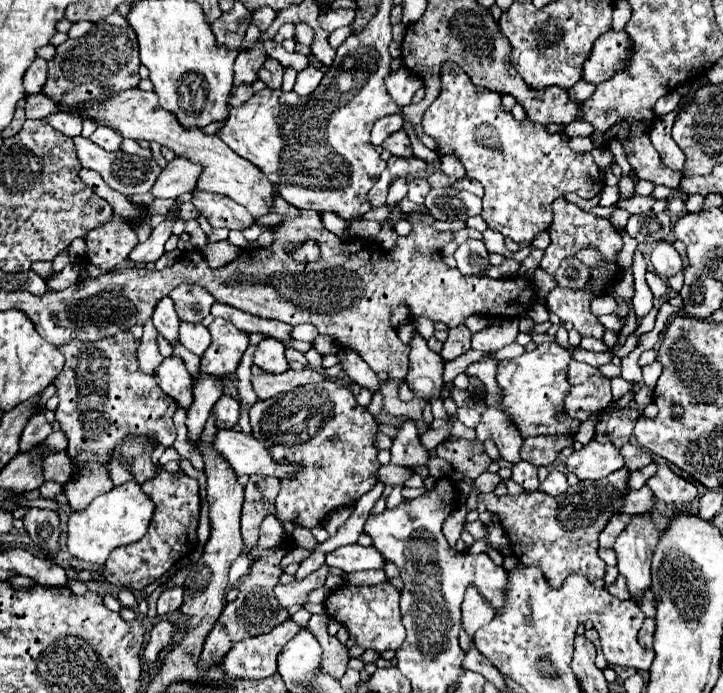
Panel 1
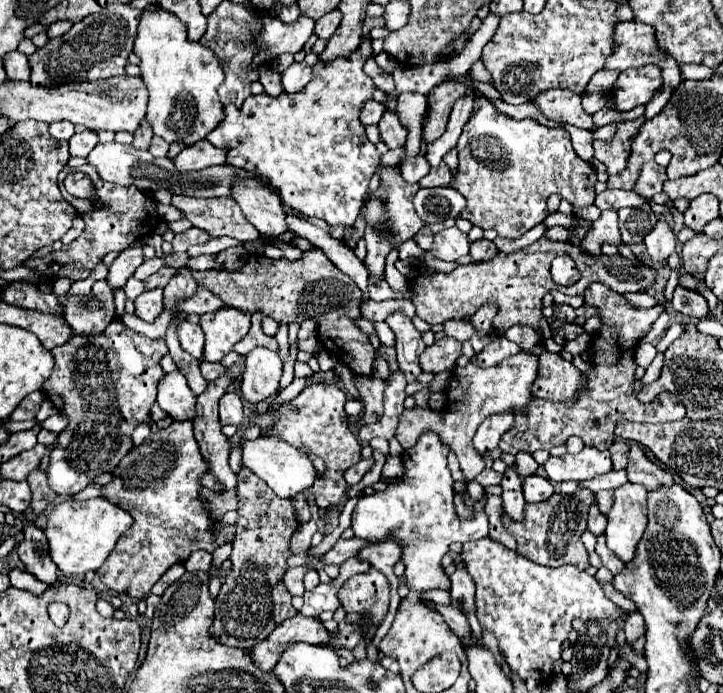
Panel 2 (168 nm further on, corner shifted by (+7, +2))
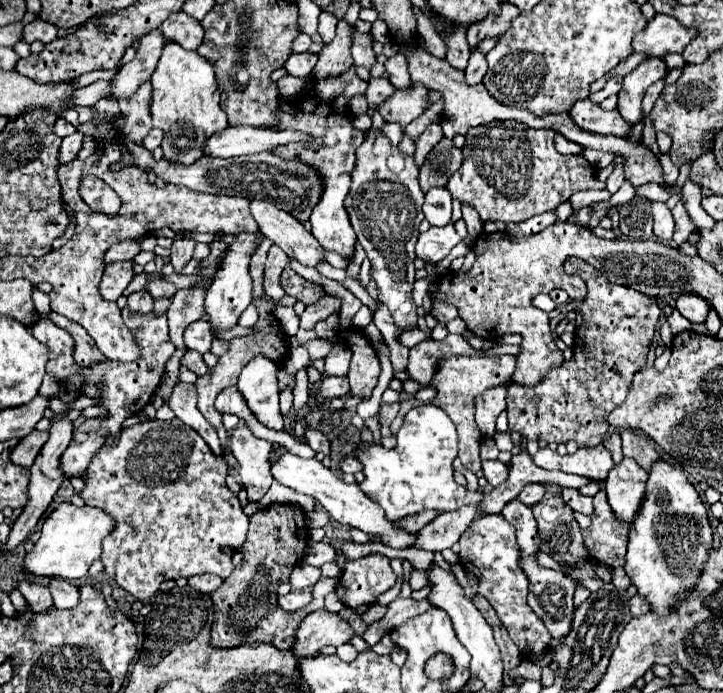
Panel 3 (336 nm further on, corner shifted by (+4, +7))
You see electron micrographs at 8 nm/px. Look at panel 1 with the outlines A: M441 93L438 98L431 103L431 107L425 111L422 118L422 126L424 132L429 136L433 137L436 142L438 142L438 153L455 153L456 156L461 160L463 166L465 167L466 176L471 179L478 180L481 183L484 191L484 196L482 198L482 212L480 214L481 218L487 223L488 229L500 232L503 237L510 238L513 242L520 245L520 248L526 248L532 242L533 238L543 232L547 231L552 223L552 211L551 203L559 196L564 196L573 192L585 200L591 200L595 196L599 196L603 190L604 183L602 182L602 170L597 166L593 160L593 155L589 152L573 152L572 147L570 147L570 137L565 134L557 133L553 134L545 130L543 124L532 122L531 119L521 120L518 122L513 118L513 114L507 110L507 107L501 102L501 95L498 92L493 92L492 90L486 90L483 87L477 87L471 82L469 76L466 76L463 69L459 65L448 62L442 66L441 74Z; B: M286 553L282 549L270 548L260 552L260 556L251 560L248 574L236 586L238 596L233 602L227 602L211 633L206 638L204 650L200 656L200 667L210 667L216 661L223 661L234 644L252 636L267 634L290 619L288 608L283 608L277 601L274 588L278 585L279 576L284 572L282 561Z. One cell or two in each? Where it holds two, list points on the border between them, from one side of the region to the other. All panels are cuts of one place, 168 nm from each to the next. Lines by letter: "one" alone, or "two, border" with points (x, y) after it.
A: one
B: one

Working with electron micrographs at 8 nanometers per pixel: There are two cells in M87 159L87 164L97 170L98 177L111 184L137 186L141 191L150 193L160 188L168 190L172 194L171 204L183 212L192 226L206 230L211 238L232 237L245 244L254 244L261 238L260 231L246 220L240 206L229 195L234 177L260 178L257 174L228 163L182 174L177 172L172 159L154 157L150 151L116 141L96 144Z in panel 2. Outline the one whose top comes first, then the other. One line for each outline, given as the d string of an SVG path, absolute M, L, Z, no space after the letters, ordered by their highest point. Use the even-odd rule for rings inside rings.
M108 142L99 143L94 146L90 154L87 156L89 166L93 166L98 172L98 177L106 182L111 182L111 184L118 184L120 186L137 186L143 192L152 192L154 190L168 190L171 194L185 194L193 197L211 198L211 197L227 197L230 194L232 179L237 175L241 177L251 177L260 178L259 175L247 172L246 170L235 168L228 163L221 165L215 165L208 168L203 168L202 170L197 170L188 173L178 173L172 159L168 157L154 157L150 151L144 151L136 149L133 145L124 145L119 142Z
M173 194L171 204L183 212L192 226L206 230L211 238L232 237L245 244L254 244L261 238L260 231L246 220L230 195L202 198Z

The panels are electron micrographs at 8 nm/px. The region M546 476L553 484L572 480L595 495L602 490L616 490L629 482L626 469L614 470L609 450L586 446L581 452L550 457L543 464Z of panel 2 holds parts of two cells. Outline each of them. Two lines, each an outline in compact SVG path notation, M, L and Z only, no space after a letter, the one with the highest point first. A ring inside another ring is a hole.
M584 445L581 452L550 457L543 468L547 478L557 485L564 480L580 483L606 474L612 471L613 462L609 450L598 450L595 446Z
M626 469L614 470L607 472L606 474L598 475L591 480L586 480L579 483L579 487L588 488L595 495L602 490L616 490L620 486L624 486L625 482L629 482L627 478Z

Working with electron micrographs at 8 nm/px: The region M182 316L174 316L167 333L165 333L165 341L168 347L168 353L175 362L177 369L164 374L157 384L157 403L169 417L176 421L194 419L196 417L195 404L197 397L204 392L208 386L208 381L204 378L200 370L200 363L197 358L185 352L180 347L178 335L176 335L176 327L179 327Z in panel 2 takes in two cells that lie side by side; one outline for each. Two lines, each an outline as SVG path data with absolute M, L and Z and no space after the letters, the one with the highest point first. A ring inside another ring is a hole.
M182 316L173 317L172 323L170 323L170 327L168 327L167 333L165 333L165 341L168 347L168 353L170 353L177 369L181 370L181 373L184 374L187 380L188 387L198 397L204 392L209 383L201 373L201 361L180 347L180 341L178 340L178 335L176 335L176 327L179 327L181 319Z
M180 369L164 374L157 384L157 403L169 417L176 421L194 419L197 397L188 387Z

